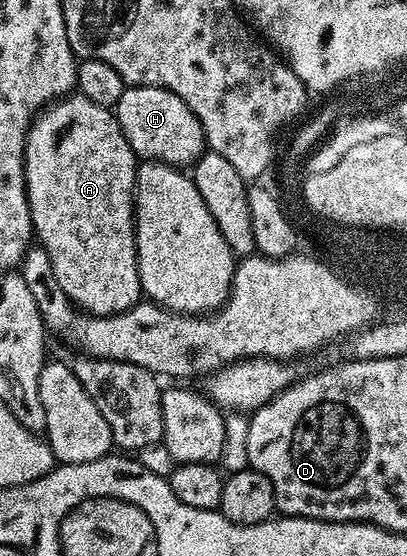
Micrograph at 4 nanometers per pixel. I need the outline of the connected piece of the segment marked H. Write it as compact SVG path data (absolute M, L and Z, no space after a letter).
M129 85L114 106L122 135L141 162L161 161L164 165L191 167L205 152L204 132L190 107L168 89L153 85Z

